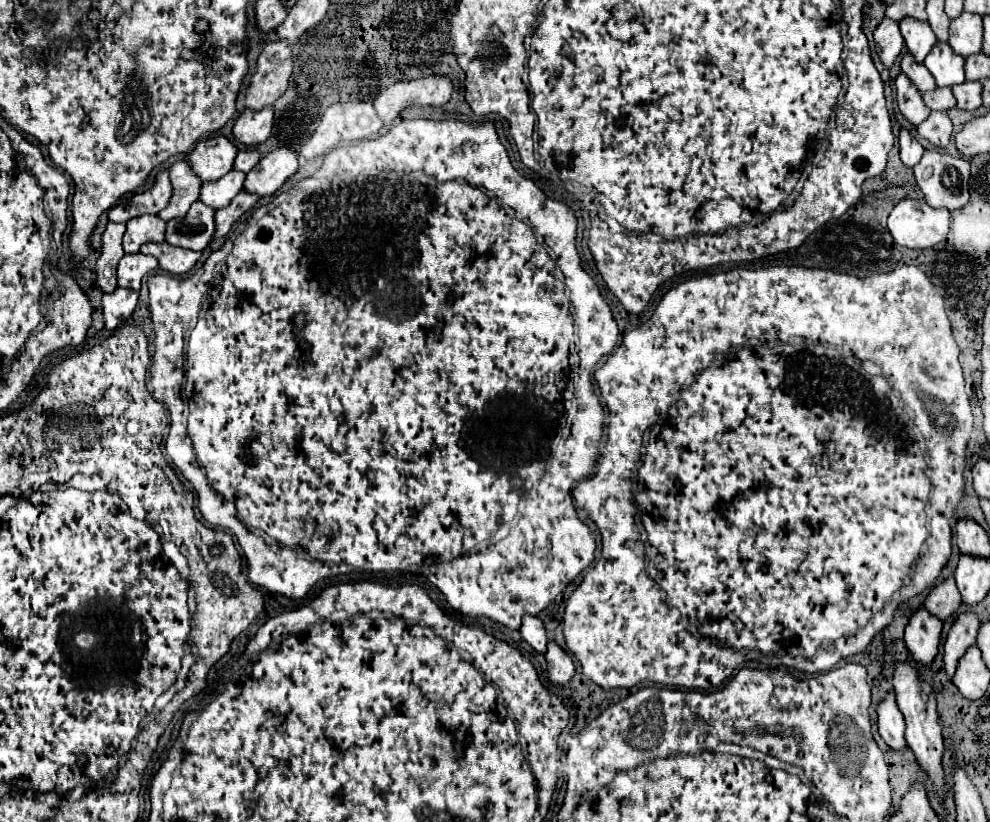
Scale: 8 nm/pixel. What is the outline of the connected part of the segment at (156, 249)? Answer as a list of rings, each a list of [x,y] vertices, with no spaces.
[[[162,241],[162,243],[144,243],[140,247],[140,251],[146,253],[146,255],[156,257],[158,263],[160,263],[160,267],[166,273],[172,273],[172,275],[184,275],[184,273],[188,273],[196,265],[196,261],[200,259],[198,251],[174,247],[174,245],[166,243],[166,241]]]

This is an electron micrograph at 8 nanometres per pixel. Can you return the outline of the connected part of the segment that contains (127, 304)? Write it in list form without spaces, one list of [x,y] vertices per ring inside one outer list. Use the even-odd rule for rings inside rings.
[[[116,287],[114,293],[104,293],[102,311],[104,311],[106,329],[114,331],[116,327],[120,327],[136,309],[136,303],[138,303],[138,291],[134,289]]]

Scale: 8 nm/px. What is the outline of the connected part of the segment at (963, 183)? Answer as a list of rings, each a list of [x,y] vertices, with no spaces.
[[[926,149],[914,165],[914,177],[926,195],[926,203],[932,207],[954,211],[968,203],[970,163],[962,157]]]

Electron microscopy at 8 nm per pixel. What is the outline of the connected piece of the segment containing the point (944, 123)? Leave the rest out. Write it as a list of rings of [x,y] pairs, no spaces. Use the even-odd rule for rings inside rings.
[[[932,111],[924,123],[918,125],[918,133],[926,137],[938,149],[944,149],[952,137],[952,121],[944,111]]]

